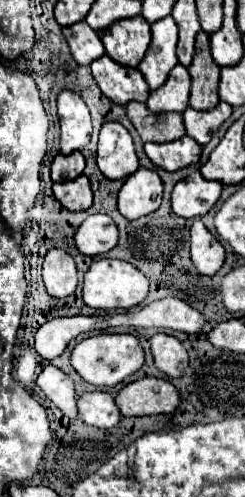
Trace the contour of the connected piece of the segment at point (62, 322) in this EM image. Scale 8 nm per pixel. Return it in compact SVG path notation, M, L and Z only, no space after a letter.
M62 317L46 321L36 331L36 353L48 361L62 355L66 345L76 339L80 333L102 329L102 317Z

